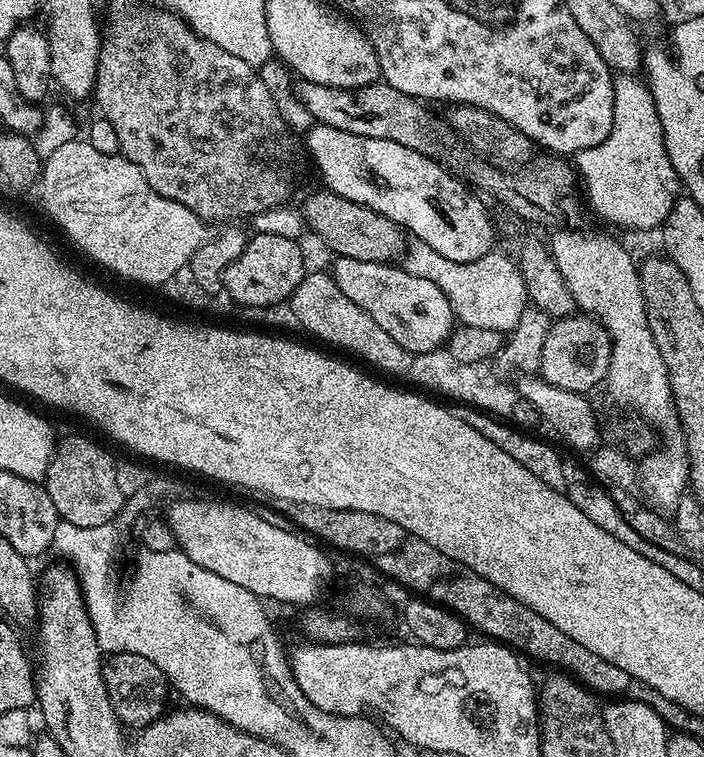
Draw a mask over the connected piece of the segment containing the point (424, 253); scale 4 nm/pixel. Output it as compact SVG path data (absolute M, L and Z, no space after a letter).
M415 238L407 241L402 253L402 267L418 278L434 282L452 307L452 315L461 325L478 326L482 330L494 330L501 334L511 333L516 326L518 307L516 292L525 291L523 276L515 259L489 254L474 262L452 262L442 258L438 250L430 250L426 242Z

